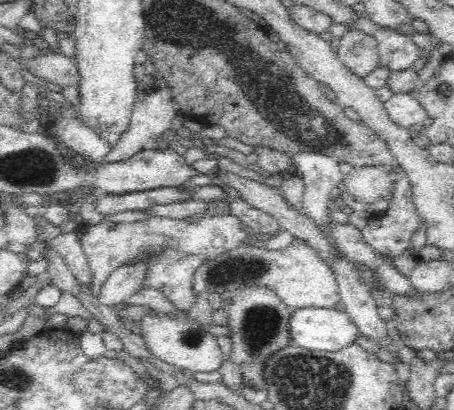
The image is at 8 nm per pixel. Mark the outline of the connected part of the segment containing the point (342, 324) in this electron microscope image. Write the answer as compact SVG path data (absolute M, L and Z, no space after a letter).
M301 306L288 308L286 328L290 343L308 351L342 349L355 342L358 336L357 328L352 324L346 311L337 310L334 307Z

